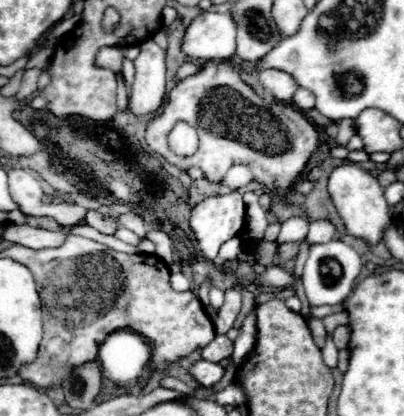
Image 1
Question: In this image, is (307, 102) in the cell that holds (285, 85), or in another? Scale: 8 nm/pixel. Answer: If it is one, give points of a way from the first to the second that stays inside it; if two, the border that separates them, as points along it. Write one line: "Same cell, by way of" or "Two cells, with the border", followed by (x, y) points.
Two cells, with the border (291, 103), (292, 96), (294, 96), (296, 90), (299, 87)

